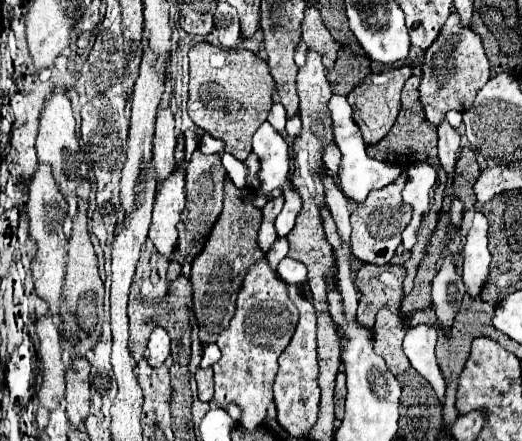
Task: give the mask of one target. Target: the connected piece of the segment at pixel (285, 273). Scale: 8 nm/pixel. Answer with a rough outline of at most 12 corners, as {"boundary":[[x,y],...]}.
{"boundary":[[282,258],[276,272],[286,284],[304,284],[306,266]]}

